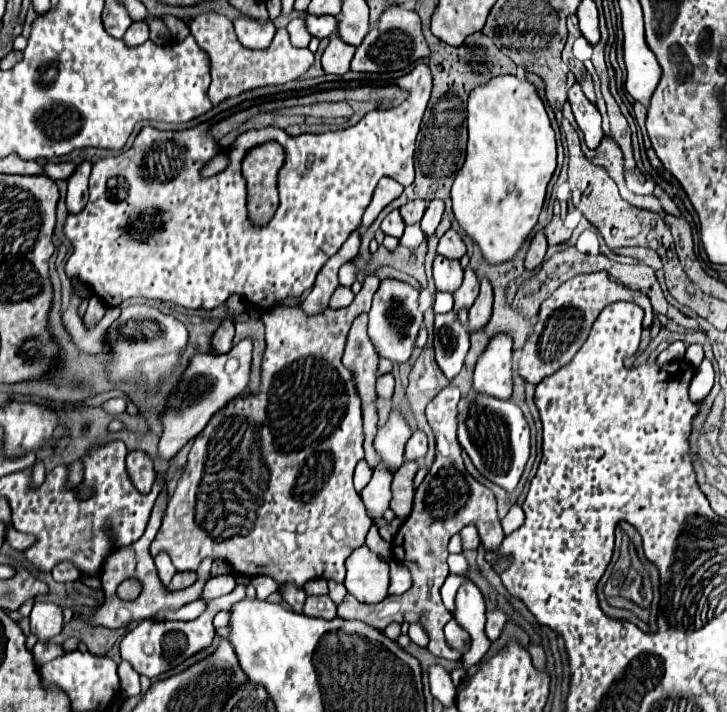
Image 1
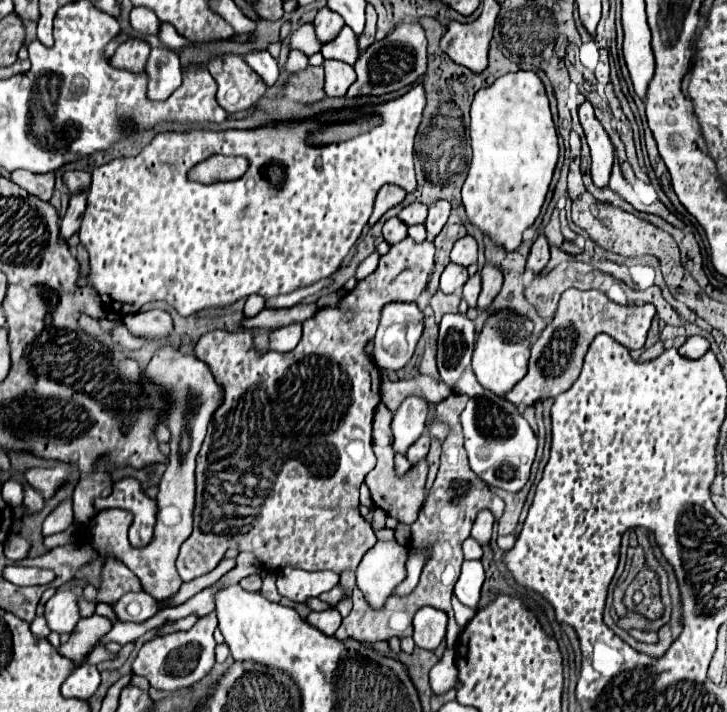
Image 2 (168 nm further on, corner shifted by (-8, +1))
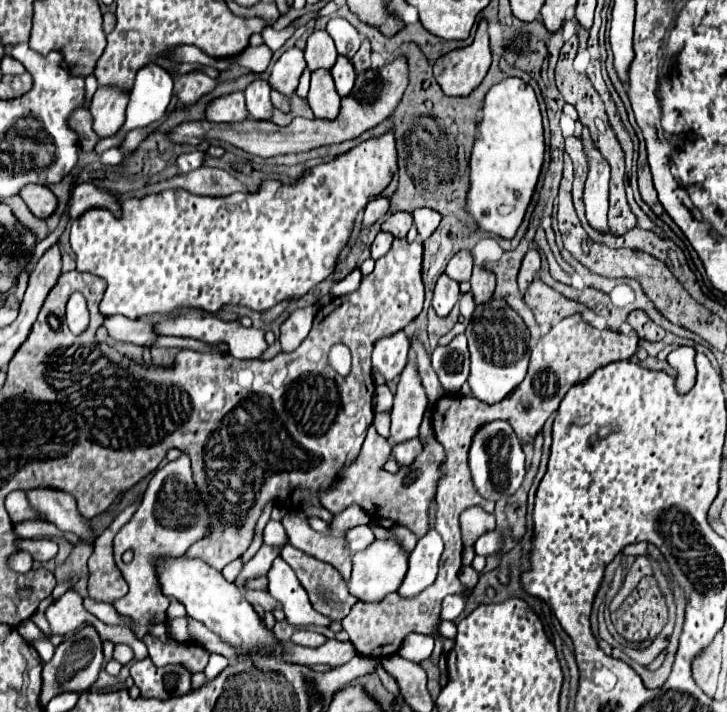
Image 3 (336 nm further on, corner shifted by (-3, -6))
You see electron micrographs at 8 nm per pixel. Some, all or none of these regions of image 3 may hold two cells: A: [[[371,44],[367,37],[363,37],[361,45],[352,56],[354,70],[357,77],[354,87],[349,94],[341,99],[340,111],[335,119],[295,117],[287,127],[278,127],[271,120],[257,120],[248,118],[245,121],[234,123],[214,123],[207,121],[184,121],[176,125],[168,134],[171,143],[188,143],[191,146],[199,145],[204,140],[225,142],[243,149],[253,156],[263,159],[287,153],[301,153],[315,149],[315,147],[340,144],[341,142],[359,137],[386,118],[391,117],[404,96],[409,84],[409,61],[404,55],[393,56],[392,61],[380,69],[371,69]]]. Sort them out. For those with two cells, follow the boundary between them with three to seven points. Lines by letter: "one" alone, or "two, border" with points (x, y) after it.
A: one

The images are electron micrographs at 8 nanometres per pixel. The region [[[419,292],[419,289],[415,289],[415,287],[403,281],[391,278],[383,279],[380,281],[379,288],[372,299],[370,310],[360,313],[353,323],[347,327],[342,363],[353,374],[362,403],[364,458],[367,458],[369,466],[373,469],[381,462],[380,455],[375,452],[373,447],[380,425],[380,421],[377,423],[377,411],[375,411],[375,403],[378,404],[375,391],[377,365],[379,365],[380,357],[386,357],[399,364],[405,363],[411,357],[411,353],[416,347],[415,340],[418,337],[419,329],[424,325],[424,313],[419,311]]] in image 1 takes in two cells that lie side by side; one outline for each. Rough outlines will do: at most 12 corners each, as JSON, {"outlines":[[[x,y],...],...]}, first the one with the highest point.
{"outlines":[[[380,281],[368,311],[378,356],[411,357],[424,313],[419,289]],[[368,312],[347,327],[342,363],[362,403],[364,458],[381,462],[373,442],[379,358]]]}

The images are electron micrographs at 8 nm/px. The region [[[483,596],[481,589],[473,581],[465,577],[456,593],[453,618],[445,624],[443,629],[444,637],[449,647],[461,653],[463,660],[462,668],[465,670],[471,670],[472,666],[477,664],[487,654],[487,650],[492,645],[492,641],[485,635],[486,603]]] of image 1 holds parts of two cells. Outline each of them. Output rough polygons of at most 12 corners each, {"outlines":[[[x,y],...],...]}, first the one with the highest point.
{"outlines":[[[465,577],[453,618],[471,637],[462,668],[471,670],[492,645],[486,603]],[[454,618],[444,626],[449,647],[467,654],[471,637]]]}

